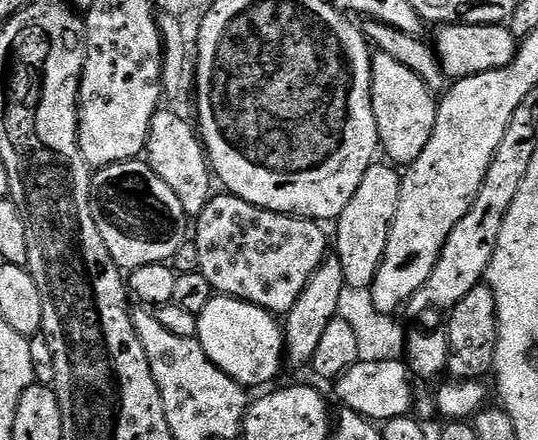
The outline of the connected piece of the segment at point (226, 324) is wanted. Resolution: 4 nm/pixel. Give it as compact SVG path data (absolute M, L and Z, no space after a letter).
M214 295L211 306L197 317L197 335L207 358L243 385L269 384L281 372L285 337L278 317L234 296Z

